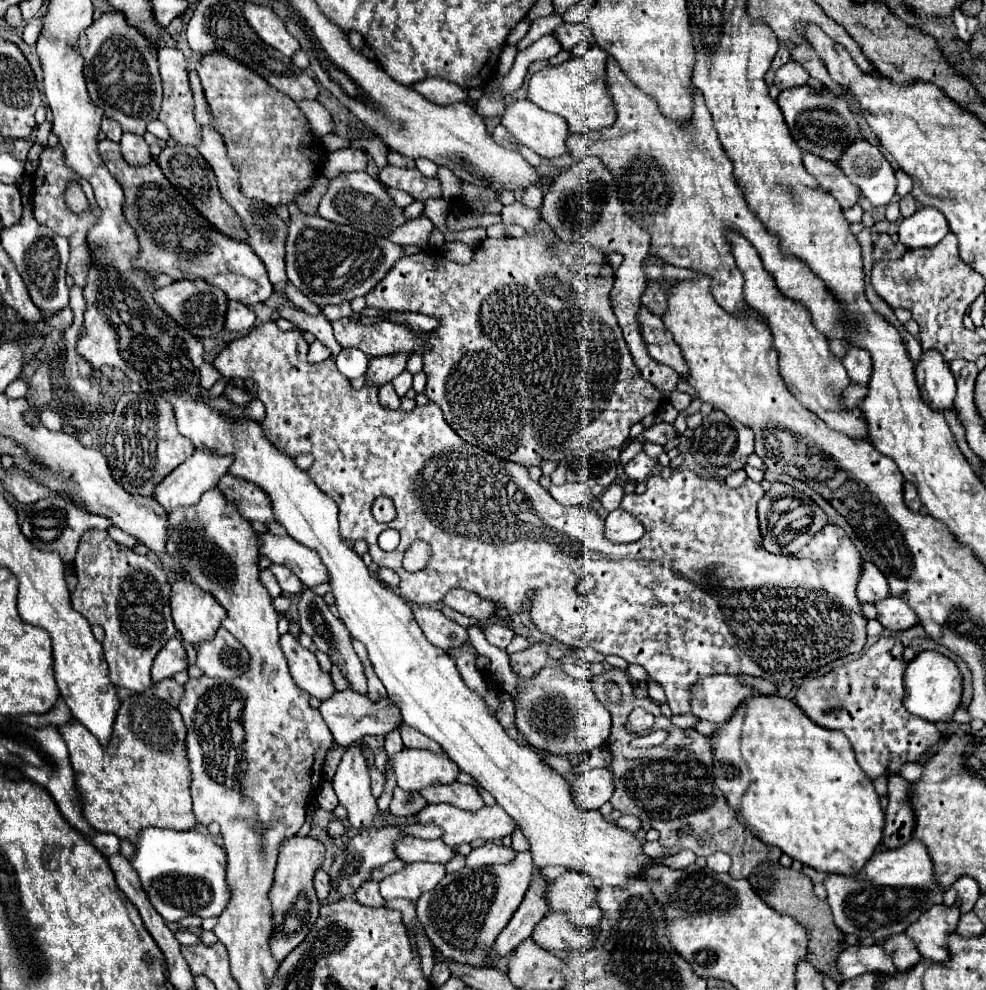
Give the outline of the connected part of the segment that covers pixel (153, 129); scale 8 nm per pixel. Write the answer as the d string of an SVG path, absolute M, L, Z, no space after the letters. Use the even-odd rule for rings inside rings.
M158 119L153 120L148 124L147 131L165 141L167 141L170 137L165 124L160 122Z

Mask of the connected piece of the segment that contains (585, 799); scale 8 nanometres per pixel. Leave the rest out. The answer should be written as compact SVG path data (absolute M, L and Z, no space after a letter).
M606 768L582 772L576 782L572 782L572 796L580 810L598 810L610 800L612 792L612 774Z

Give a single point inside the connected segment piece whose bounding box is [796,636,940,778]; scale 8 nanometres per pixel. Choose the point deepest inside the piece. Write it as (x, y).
(863, 698)

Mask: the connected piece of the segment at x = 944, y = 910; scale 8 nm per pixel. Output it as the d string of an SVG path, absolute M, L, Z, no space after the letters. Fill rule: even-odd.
M934 904L926 912L922 912L922 916L916 922L912 922L904 934L914 940L918 952L924 958L930 958L934 962L944 962L948 960L946 936L956 930L958 916L960 910L956 906Z

